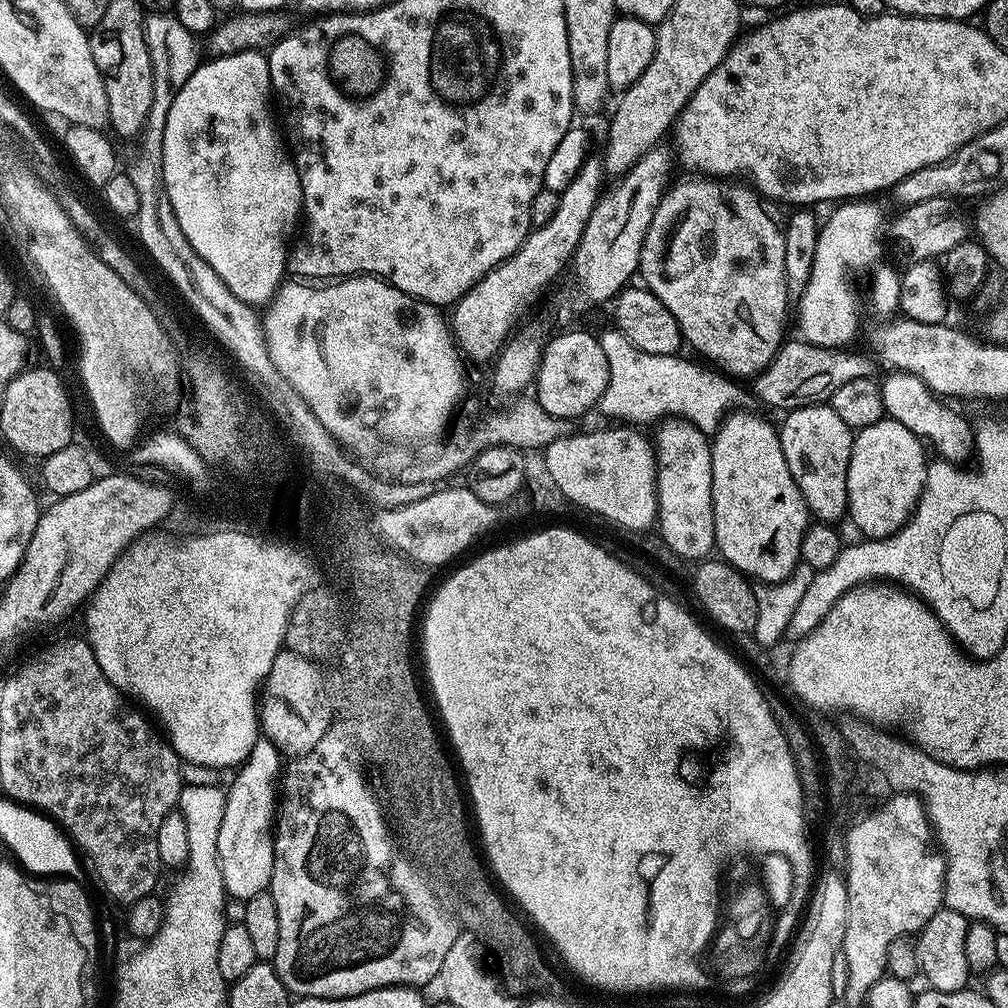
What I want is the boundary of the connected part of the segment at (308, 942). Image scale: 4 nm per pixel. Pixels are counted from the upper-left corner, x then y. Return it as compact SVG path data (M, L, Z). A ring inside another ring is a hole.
M324 734L309 753L295 757L290 764L282 776L284 793L281 791L278 796L272 841L274 870L270 891L278 906L278 950L274 961L278 978L282 978L293 997L313 996L323 1000L341 1000L379 988L412 986L414 974L418 978L420 952L428 952L428 940L436 940L436 944L432 944L434 954L447 954L448 944L454 945L452 932L457 932L457 928L406 926L408 936L402 934L404 940L400 946L388 958L382 958L380 952L388 942L396 940L398 926L404 921L404 918L396 920L396 916L388 916L388 912L380 908L380 904L384 904L384 892L388 892L388 888L384 888L384 875L379 875L380 868L388 864L388 834L384 836L384 829L390 824L384 818L385 809L382 804L372 804L372 796L368 796L368 788L364 788L364 780L360 780L356 771L352 744L344 744L344 736Z

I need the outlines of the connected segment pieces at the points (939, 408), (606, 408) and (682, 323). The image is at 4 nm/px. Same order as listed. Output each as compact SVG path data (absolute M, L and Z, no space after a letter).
M892 370L888 372L889 376L882 380L880 389L882 390L882 398L884 399L884 411L889 417L898 422L902 422L902 426L906 426L906 430L910 430L915 436L923 438L929 445L933 444L937 448L937 453L940 453L945 459L950 459L954 462L963 461L963 457L969 452L971 446L974 446L974 434L971 428L964 422L952 408L947 408L945 401L937 396L935 392L931 392L923 382L914 374L909 372L899 372Z
M615 330L599 333L598 339L606 354L606 366L610 366L610 382L606 382L606 390L602 390L602 398L595 411L613 416L616 419L613 421L644 426L647 420L656 422L661 418L675 418L714 434L720 424L741 407L739 404L744 400L744 392L736 385L739 383L709 367L702 368L690 360L683 360L680 354L646 354L646 350L638 350L638 346Z
M696 178L700 180L684 180L681 184L673 183L669 187L668 191L664 193L663 198L660 199L659 206L654 210L654 218L650 222L650 226L646 230L646 238L642 242L642 250L640 251L640 267L638 269L638 276L641 280L643 287L649 288L650 291L658 298L658 302L662 302L662 306L666 306L666 310L670 310L670 314L674 314L674 322L678 322L680 327L680 335L696 352L701 352L705 356L709 365L715 366L721 373L727 374L732 378L740 378L738 376L749 376L749 378L755 377L759 374L768 363L776 356L776 351L780 349L781 344L785 343L786 335L784 336L784 327L788 324L788 299L790 299L790 293L788 291L788 279L786 278L786 242L784 241L784 230L783 227L771 216L770 213L764 209L765 201L762 199L759 192L756 191L755 187L749 186L747 183L744 184L732 184L736 182L729 182L724 178Z

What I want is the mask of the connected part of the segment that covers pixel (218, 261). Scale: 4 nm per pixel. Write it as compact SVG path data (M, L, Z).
M253 50L208 58L194 70L194 74L190 74L186 86L182 86L182 90L178 90L178 94L170 106L170 114L166 114L166 130L164 131L164 187L162 191L167 196L170 206L174 206L174 214L178 218L178 226L182 226L182 234L186 234L186 242L190 242L193 250L208 263L210 270L214 270L214 274L218 274L218 278L241 302L253 306L267 305L276 295L277 288L285 283L288 253L290 245L293 243L292 235L296 232L296 223L301 223L304 210L302 182L298 178L295 159L290 155L289 149L278 131L277 121L276 124L272 121L272 108L268 105L268 96L270 100L272 95L268 58L263 51Z

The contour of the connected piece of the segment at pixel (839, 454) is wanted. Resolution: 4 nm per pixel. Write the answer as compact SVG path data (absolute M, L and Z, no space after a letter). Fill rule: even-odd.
M827 403L793 408L785 416L788 417L784 425L778 428L782 454L786 454L786 466L790 466L790 474L798 490L802 490L809 513L820 522L845 519L848 511L846 478L850 470L854 429L846 426Z

